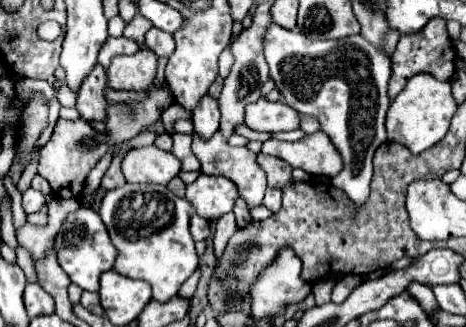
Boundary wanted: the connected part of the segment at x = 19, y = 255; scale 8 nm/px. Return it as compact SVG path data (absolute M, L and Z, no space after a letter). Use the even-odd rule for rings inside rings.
M20 244L16 246L16 264L24 270L28 282L36 282L38 276L36 276L36 270L34 270L34 258L32 258L32 252L22 248Z

